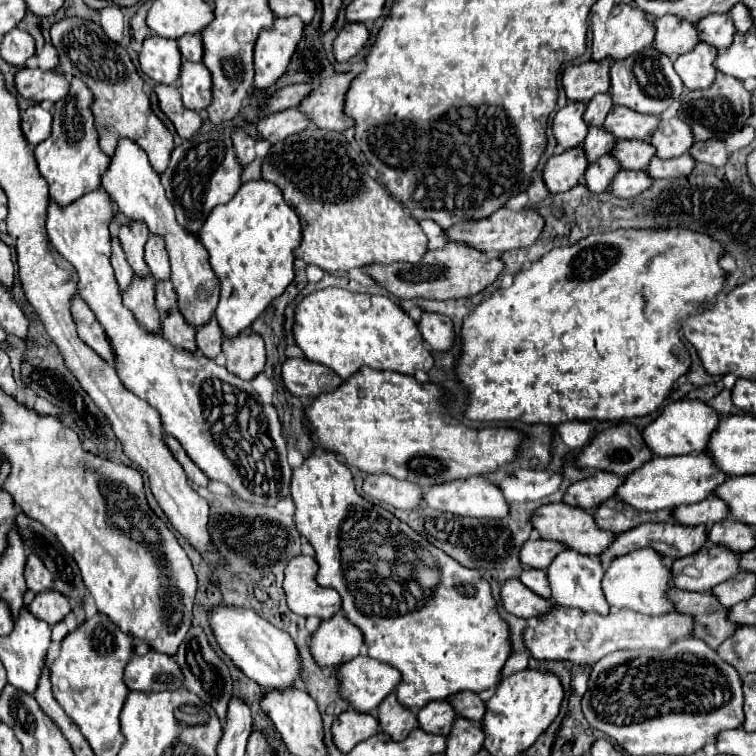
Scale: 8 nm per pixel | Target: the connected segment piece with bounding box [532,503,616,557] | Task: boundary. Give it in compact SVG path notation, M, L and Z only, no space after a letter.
M550 503L550 505L540 507L532 517L532 525L534 525L534 529L540 531L540 535L544 539L562 541L570 549L584 553L584 555L592 555L592 557L600 557L616 539L616 535L612 535L610 531L600 531L600 527L596 527L596 523L592 523L592 515L588 511L566 505L566 503Z

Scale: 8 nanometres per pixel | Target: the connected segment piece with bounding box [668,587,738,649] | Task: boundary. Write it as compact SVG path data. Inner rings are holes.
M670 587L668 597L676 603L676 611L694 615L694 637L698 637L698 631L702 631L702 639L712 649L716 649L724 639L732 637L732 631L738 629L736 623L730 623L728 619L730 609L722 607L722 603L718 603L716 595L712 595L710 591L696 593Z

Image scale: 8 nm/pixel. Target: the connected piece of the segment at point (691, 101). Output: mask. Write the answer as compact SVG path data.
M718 73L716 81L708 89L696 89L690 91L680 107L680 119L686 121L692 127L692 133L696 141L706 141L706 139L728 139L734 131L740 131L748 117L752 115L750 109L750 91L744 89L742 81L730 75Z

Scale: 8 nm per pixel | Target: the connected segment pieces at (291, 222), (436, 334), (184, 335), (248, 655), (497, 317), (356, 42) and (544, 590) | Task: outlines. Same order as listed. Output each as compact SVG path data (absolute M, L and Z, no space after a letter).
M264 179L246 181L238 189L238 193L224 205L210 211L202 231L200 241L210 253L210 265L220 279L220 303L216 307L216 319L226 337L234 337L278 297L294 279L294 249L300 245L300 219L298 215L284 203L280 189L274 183Z
M424 313L418 321L418 329L432 351L448 351L454 345L454 323L448 315Z
M172 309L168 317L162 321L162 337L168 337L168 341L174 347L184 347L186 351L196 353L196 327L190 323L184 323L184 315L180 315L178 309Z
M214 607L210 613L210 625L222 651L236 663L236 667L244 671L246 677L256 681L266 691L290 689L302 679L300 655L292 637L288 637L286 631L276 629L254 611L238 607Z
M672 227L672 229L616 229L616 231L608 231L608 233L594 233L594 235L588 235L586 239L570 245L570 247L558 247L558 249L552 249L550 253L546 253L544 257L540 257L538 261L532 263L530 269L526 271L520 271L516 277L514 277L514 283L508 287L508 289L498 289L496 293L492 293L490 299L482 301L468 317L464 317L464 323L462 323L462 357L458 359L458 377L460 381L468 387L470 391L470 399L464 407L464 415L468 419L474 419L474 421L522 421L522 423L546 423L546 425L560 425L564 421L572 421L572 419L598 419L598 421L622 421L622 419L632 419L632 417L642 417L642 415L650 415L654 413L662 401L670 395L674 383L678 381L678 377L686 375L688 369L690 369L690 353L688 349L684 347L682 339L680 339L680 333L678 333L678 323L694 313L700 311L700 307L704 303L708 303L710 299L718 297L718 293L722 293L724 285L726 285L726 271L720 267L720 259L724 255L724 245L716 239L712 239L710 235L706 233L700 233L700 231L692 231L688 227Z
M348 23L334 41L336 61L348 61L354 55L358 55L364 49L368 37L370 37L370 31L364 23Z
M526 567L526 569L522 571L522 575L520 575L520 581L522 581L530 591L534 591L536 595L550 599L550 593L552 593L552 591L550 591L550 587L548 587L548 575L546 575L546 571Z

